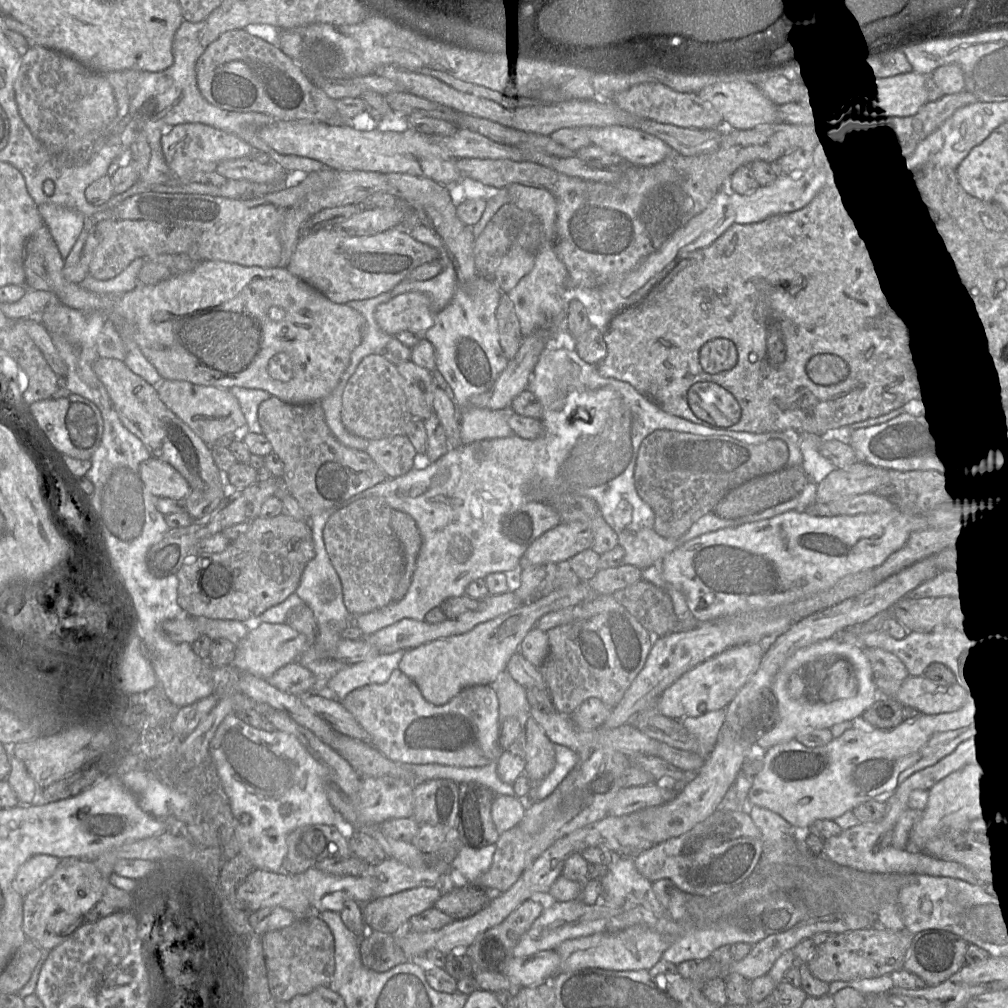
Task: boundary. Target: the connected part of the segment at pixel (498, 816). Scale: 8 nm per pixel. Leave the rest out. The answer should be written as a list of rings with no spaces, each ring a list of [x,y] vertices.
[[[496,795],[492,802],[491,816],[499,833],[517,826],[522,820],[526,809],[526,802],[516,795]]]

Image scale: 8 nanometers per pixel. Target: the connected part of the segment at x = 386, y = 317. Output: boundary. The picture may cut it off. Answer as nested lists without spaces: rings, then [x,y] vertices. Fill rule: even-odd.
[[[407,292],[380,304],[375,311],[375,320],[390,335],[410,331],[423,338],[433,326],[435,314],[425,293]]]

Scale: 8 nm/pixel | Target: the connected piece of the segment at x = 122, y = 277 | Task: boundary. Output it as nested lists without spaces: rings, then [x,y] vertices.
[[[136,258],[121,273],[108,280],[98,280],[87,275],[79,285],[98,294],[121,294],[138,286],[138,274],[144,264],[144,258]]]

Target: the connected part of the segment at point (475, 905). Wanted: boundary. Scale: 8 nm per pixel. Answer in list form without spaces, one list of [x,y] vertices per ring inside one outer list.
[[[459,883],[444,889],[433,907],[459,920],[469,918],[484,909],[493,897],[494,894],[483,887]]]

